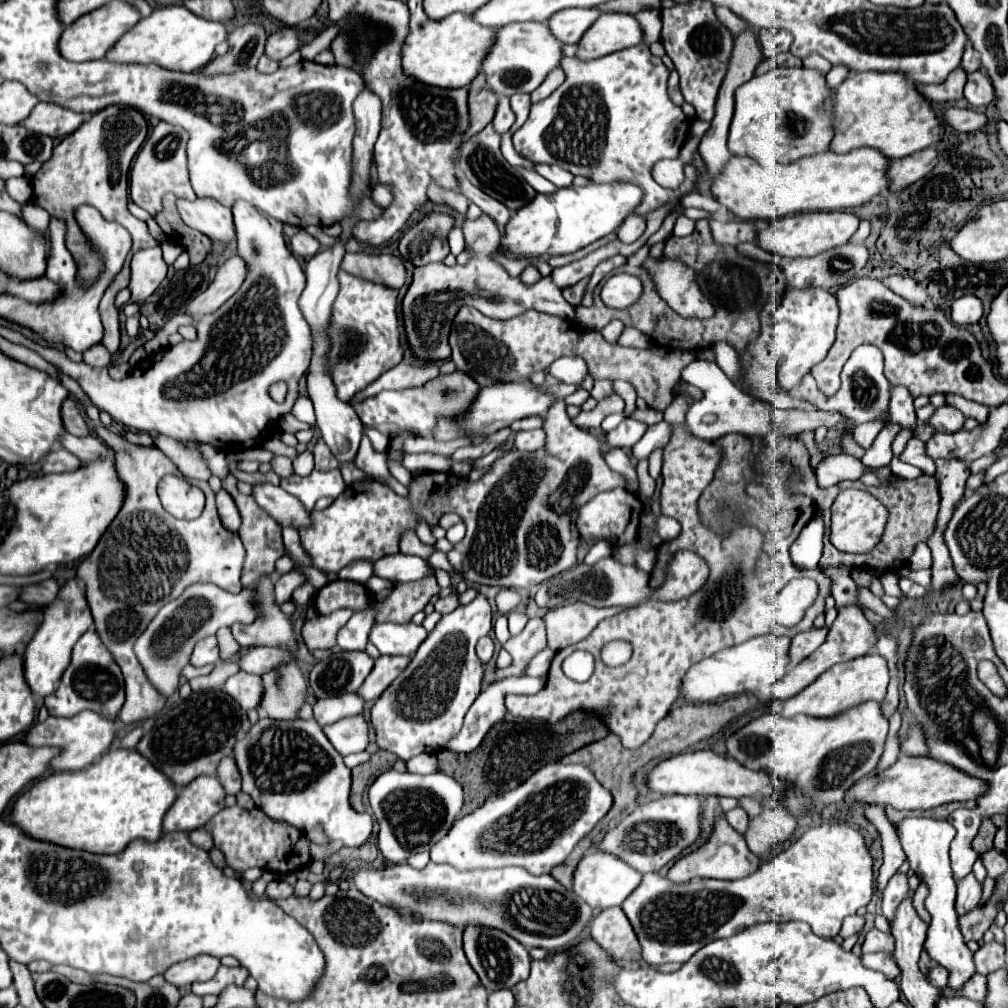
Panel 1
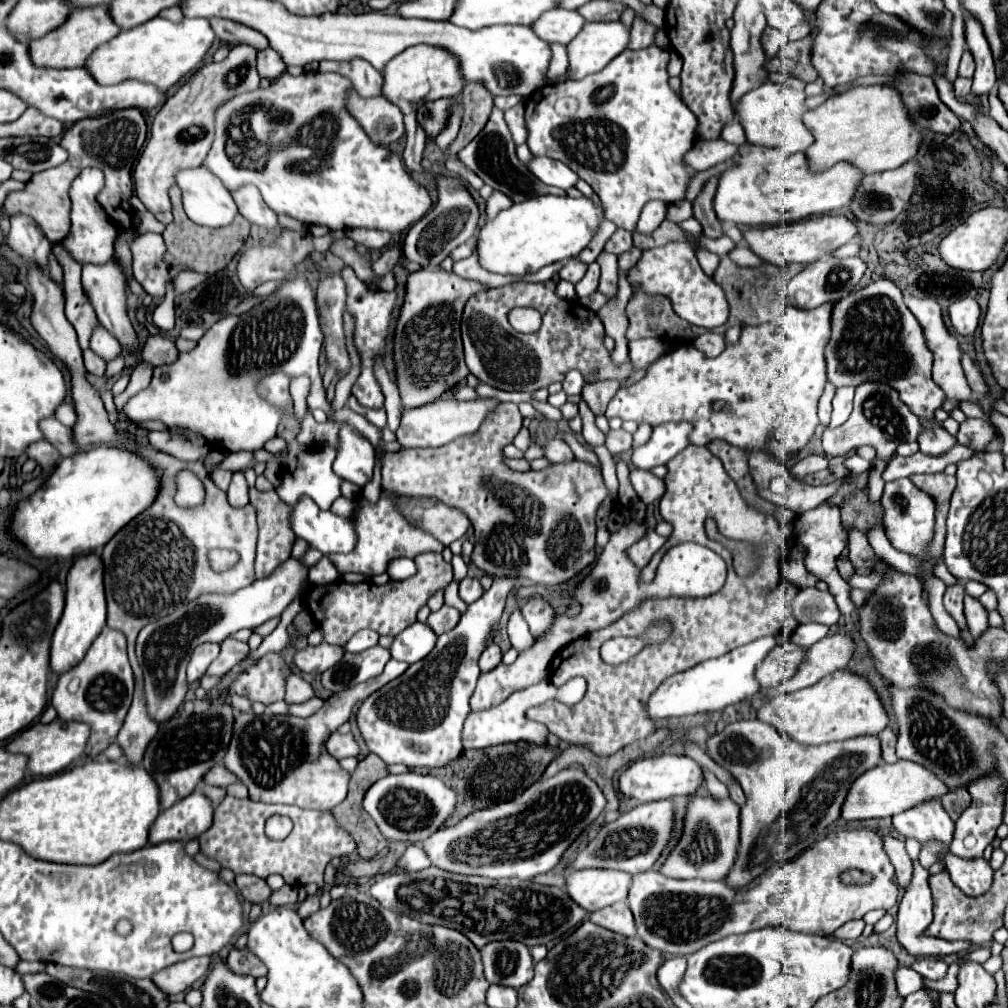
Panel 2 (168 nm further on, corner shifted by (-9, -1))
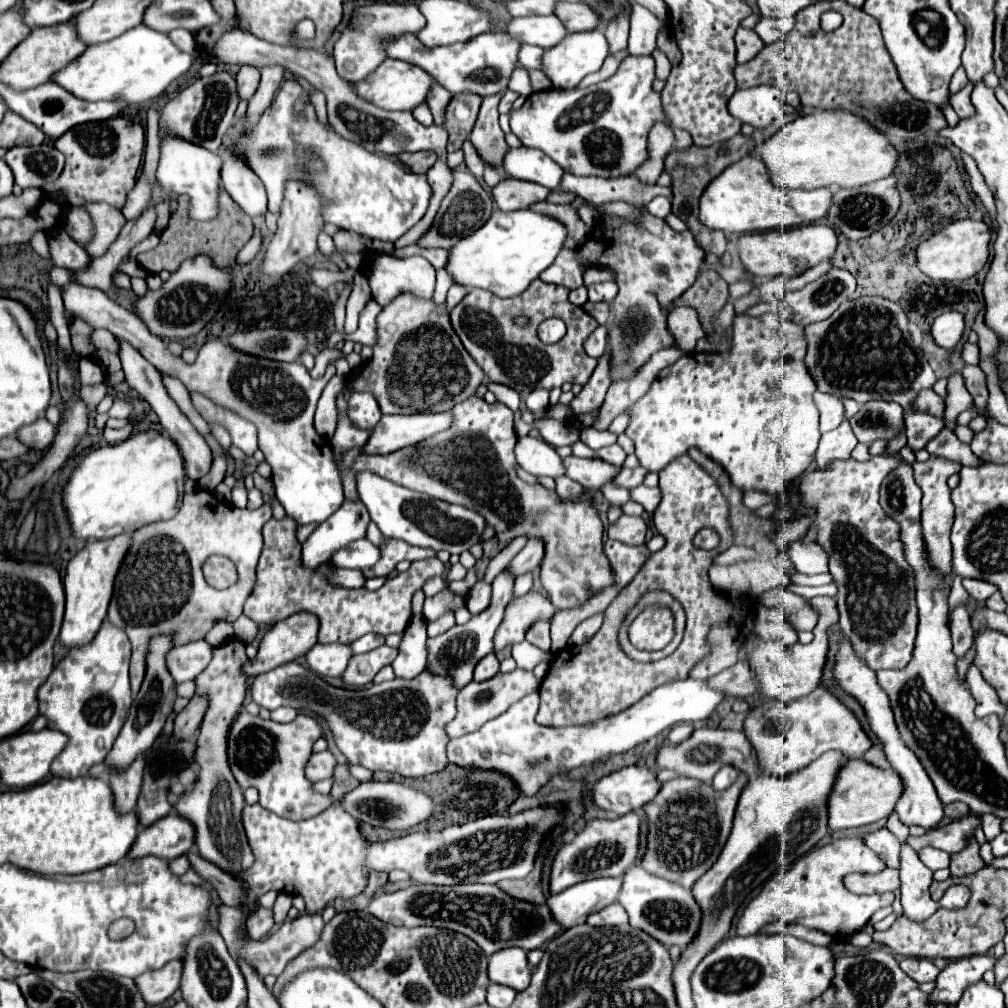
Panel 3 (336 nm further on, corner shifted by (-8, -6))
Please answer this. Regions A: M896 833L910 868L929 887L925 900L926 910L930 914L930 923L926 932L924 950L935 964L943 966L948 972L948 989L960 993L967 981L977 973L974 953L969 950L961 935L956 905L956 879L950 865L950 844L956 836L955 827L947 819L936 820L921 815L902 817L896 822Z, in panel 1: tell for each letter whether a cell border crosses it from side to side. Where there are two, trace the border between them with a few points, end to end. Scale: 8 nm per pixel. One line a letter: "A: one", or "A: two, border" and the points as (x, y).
A: one

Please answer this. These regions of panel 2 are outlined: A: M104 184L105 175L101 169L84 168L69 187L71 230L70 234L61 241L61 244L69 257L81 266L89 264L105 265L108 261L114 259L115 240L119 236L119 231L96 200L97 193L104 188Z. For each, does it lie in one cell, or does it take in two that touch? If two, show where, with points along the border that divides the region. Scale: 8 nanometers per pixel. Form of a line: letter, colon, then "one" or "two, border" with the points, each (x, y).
A: one

